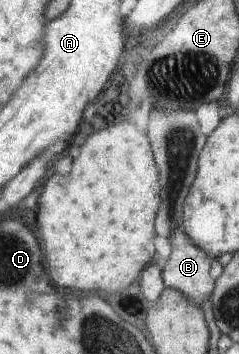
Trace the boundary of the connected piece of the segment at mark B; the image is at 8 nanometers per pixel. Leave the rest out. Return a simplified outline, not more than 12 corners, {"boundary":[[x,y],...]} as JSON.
{"boundary":[[179,227],[162,268],[167,287],[192,303],[211,296],[212,258]]}

